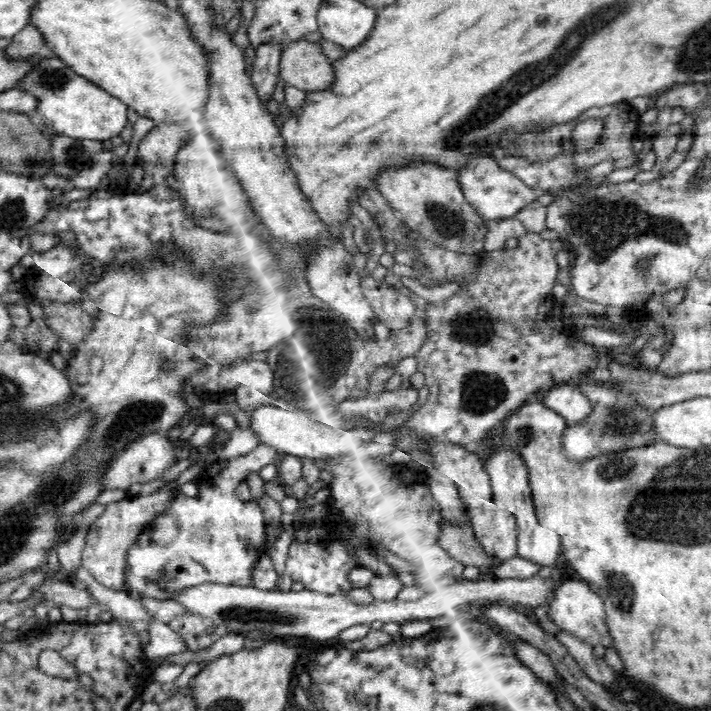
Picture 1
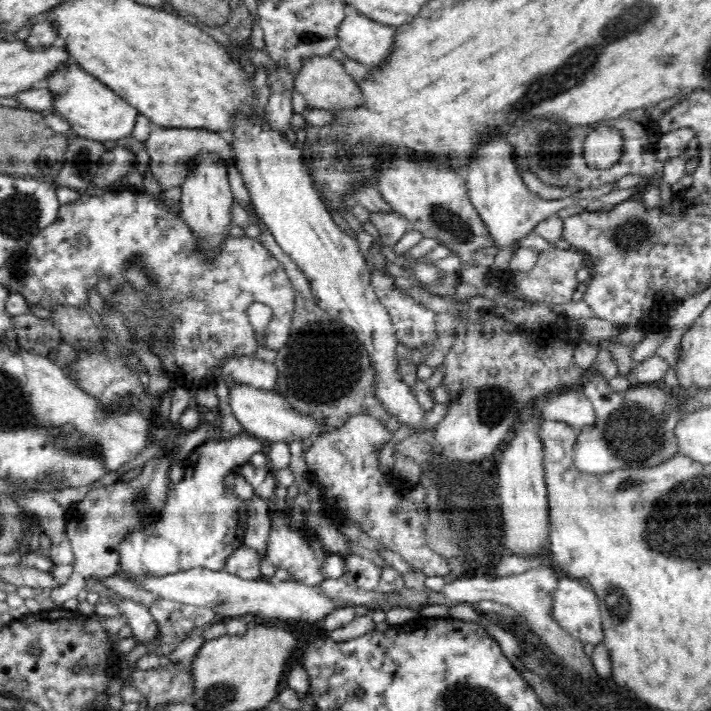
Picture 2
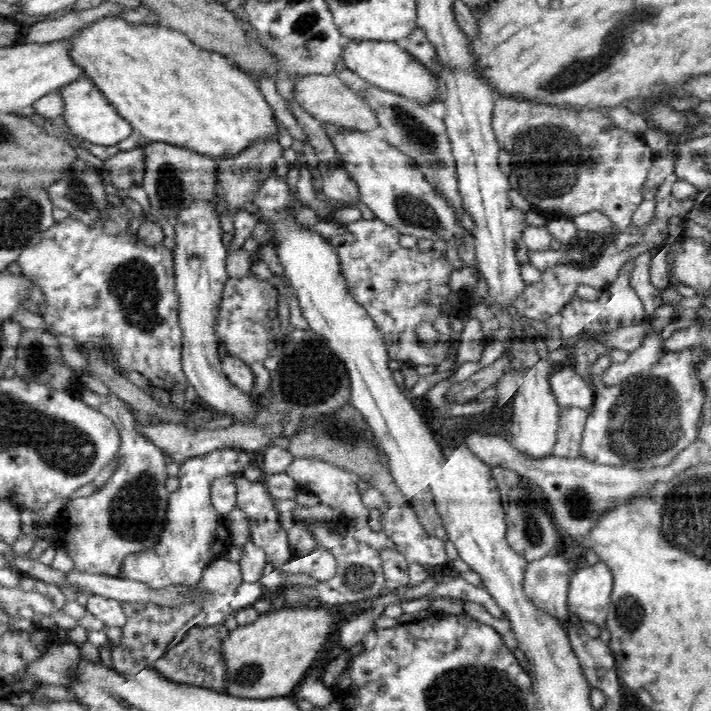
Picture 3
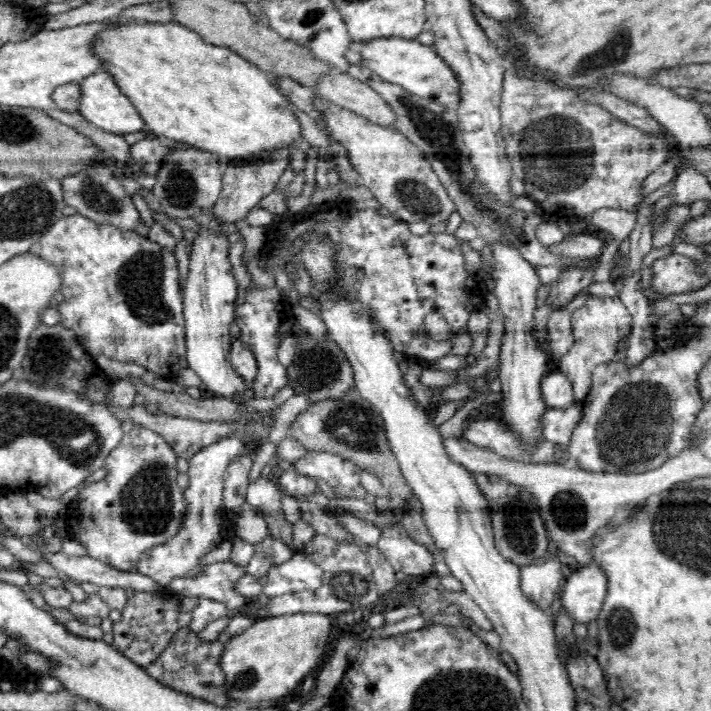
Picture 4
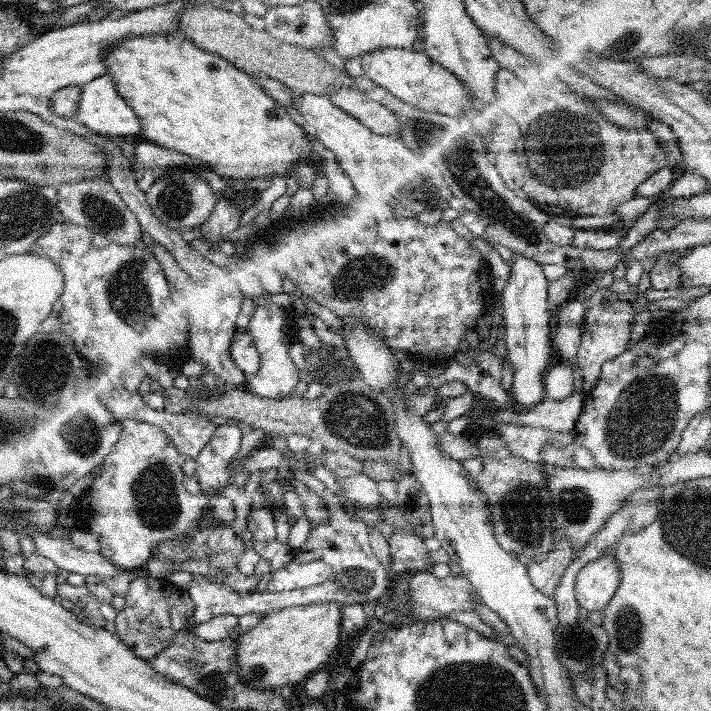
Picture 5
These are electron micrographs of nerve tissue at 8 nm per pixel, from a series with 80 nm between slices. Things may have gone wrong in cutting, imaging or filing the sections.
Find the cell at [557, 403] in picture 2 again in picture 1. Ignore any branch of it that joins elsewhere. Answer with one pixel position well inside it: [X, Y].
[575, 407]

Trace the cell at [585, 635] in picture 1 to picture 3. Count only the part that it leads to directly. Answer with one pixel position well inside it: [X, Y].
[591, 590]

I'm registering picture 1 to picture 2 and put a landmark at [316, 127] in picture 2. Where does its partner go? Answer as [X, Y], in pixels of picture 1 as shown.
[302, 115]

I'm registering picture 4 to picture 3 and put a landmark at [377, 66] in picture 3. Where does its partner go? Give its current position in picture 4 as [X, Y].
[387, 58]

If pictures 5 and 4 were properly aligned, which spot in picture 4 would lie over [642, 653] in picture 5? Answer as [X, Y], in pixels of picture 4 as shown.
[636, 658]

